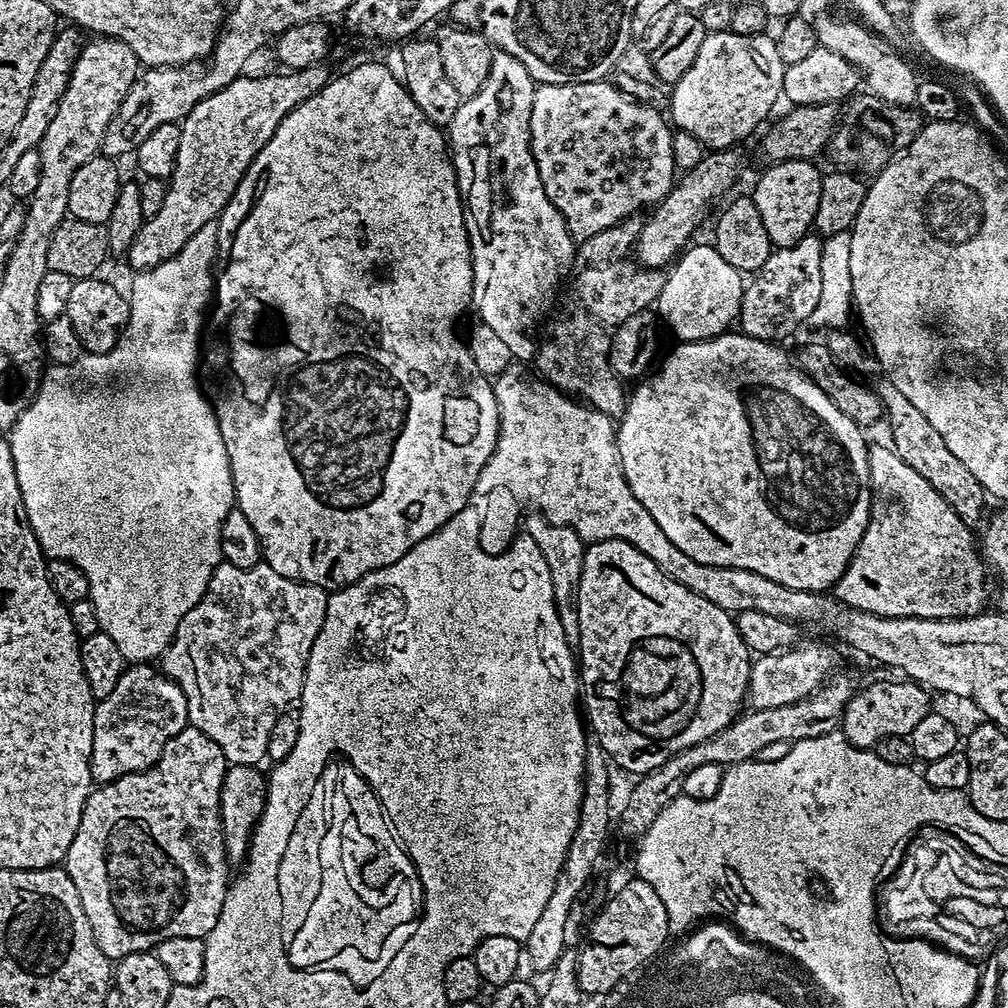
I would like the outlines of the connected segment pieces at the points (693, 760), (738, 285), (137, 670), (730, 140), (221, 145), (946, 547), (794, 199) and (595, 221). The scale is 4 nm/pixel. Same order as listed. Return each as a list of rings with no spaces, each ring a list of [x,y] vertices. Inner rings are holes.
[[[837,671],[821,684],[819,690],[794,702],[790,706],[774,706],[774,710],[758,710],[752,708],[736,717],[730,726],[726,726],[718,734],[706,738],[706,742],[694,742],[694,746],[686,746],[686,750],[678,750],[662,766],[652,772],[643,773],[640,780],[632,788],[624,809],[618,812],[618,828],[628,836],[639,838],[654,822],[654,818],[668,803],[681,795],[686,786],[686,778],[698,766],[722,764],[731,766],[745,764],[756,759],[758,750],[773,742],[795,742],[806,738],[818,738],[827,732],[835,732],[841,727],[844,711],[850,698],[858,690],[846,673]]]
[[[711,243],[695,244],[681,251],[675,263],[667,269],[662,294],[655,303],[667,331],[671,335],[673,332],[680,342],[713,340],[729,331],[740,315],[746,283],[741,272],[734,270]]]
[[[132,662],[118,678],[118,686],[94,710],[94,738],[90,774],[97,785],[126,774],[153,768],[166,750],[166,742],[189,727],[186,694],[178,684],[152,662]]]
[[[732,31],[707,33],[698,50],[698,58],[694,58],[694,66],[682,74],[680,81],[671,85],[671,123],[679,131],[694,134],[694,138],[708,150],[739,145],[739,140],[746,139],[771,114],[776,99],[781,99],[785,67],[782,58],[778,58],[776,41],[771,35],[743,36]]]
[[[327,63],[308,65],[305,69],[296,71],[280,70],[277,76],[241,74],[234,82],[222,86],[222,90],[202,98],[202,102],[198,102],[198,106],[190,110],[190,114],[185,116],[180,124],[182,138],[178,145],[176,165],[166,181],[166,202],[162,202],[162,210],[158,210],[154,218],[144,221],[126,253],[126,260],[133,264],[133,269],[153,268],[174,258],[174,254],[178,254],[178,250],[182,250],[182,246],[186,246],[186,242],[190,242],[190,238],[194,238],[194,234],[202,230],[202,226],[213,223],[217,219],[215,216],[228,208],[234,190],[238,190],[238,182],[242,182],[258,150],[262,150],[262,146],[266,146],[266,142],[274,138],[274,130],[278,130],[282,118],[286,118],[286,114],[290,114],[294,106],[306,102],[306,98],[310,98],[328,84],[328,67]]]
[[[873,443],[868,449],[868,461],[870,462],[870,482],[872,483],[872,501],[870,502],[868,525],[862,534],[862,538],[858,542],[858,546],[854,550],[852,561],[846,566],[846,570],[840,575],[839,580],[837,580],[834,585],[834,595],[836,599],[839,600],[841,604],[848,604],[852,608],[857,608],[870,614],[885,616],[886,618],[955,620],[958,616],[981,615],[986,608],[984,603],[990,600],[990,592],[988,596],[988,576],[984,573],[986,564],[982,559],[981,553],[978,551],[978,544],[974,539],[973,529],[969,527],[969,525],[964,524],[959,514],[948,505],[946,498],[942,498],[942,494],[938,494],[938,490],[934,490],[934,486],[930,486],[930,482],[926,482],[926,478],[922,478],[922,474],[918,474],[912,467],[906,466],[906,462],[902,462],[902,458],[898,458],[896,451],[887,443]]]
[[[777,160],[769,163],[756,189],[751,189],[750,195],[758,206],[758,214],[762,214],[762,226],[766,226],[766,234],[770,234],[770,242],[776,248],[794,246],[813,231],[822,177],[821,170],[814,165],[812,160]]]
[[[607,79],[595,80],[594,82],[574,82],[573,84],[542,84],[537,87],[534,94],[533,113],[530,114],[530,134],[532,135],[532,154],[537,164],[538,174],[541,176],[542,186],[549,195],[550,202],[561,212],[565,225],[573,237],[583,238],[606,230],[616,223],[627,219],[628,216],[635,216],[642,209],[651,209],[664,199],[664,195],[671,190],[674,177],[677,175],[677,168],[674,166],[674,150],[672,149],[673,129],[669,121],[660,117],[661,113],[653,108],[651,104],[639,104],[637,100],[629,98],[621,92],[615,83]]]

